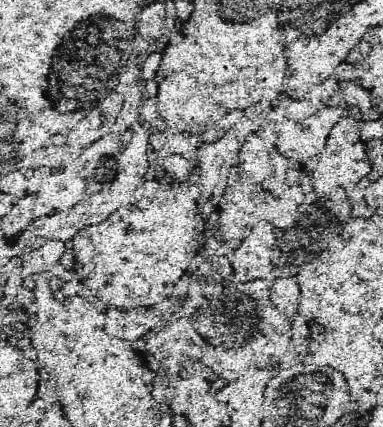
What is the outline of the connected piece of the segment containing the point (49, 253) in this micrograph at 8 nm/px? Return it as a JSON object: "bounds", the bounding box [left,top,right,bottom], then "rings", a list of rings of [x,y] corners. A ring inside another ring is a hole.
{"bounds":[20,240,66,278],"rings":[[[52,240],[52,242],[48,242],[48,244],[40,246],[40,248],[34,250],[34,252],[28,256],[28,260],[22,264],[20,278],[50,272],[52,266],[62,258],[64,252],[66,252],[66,244],[64,244],[64,242],[58,242],[58,240]]]}

